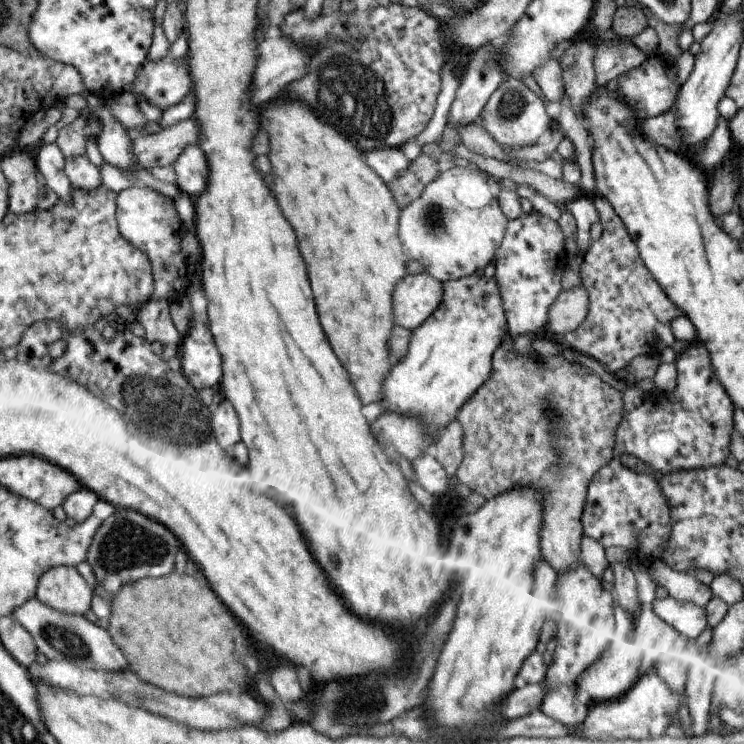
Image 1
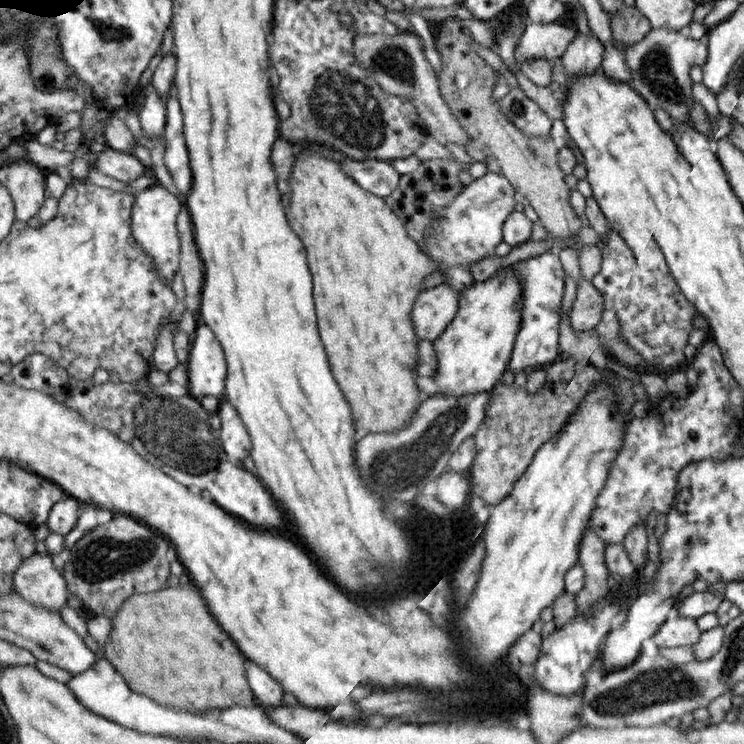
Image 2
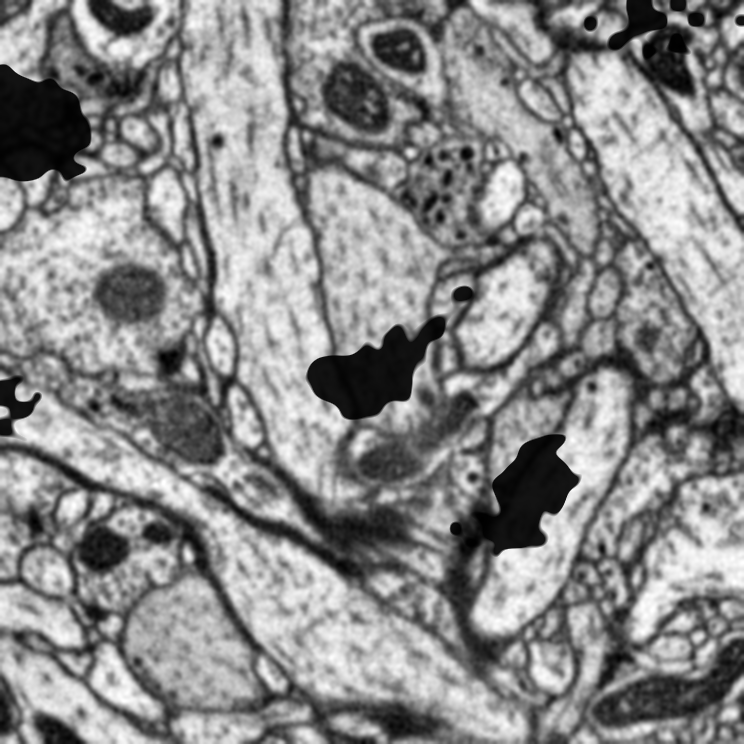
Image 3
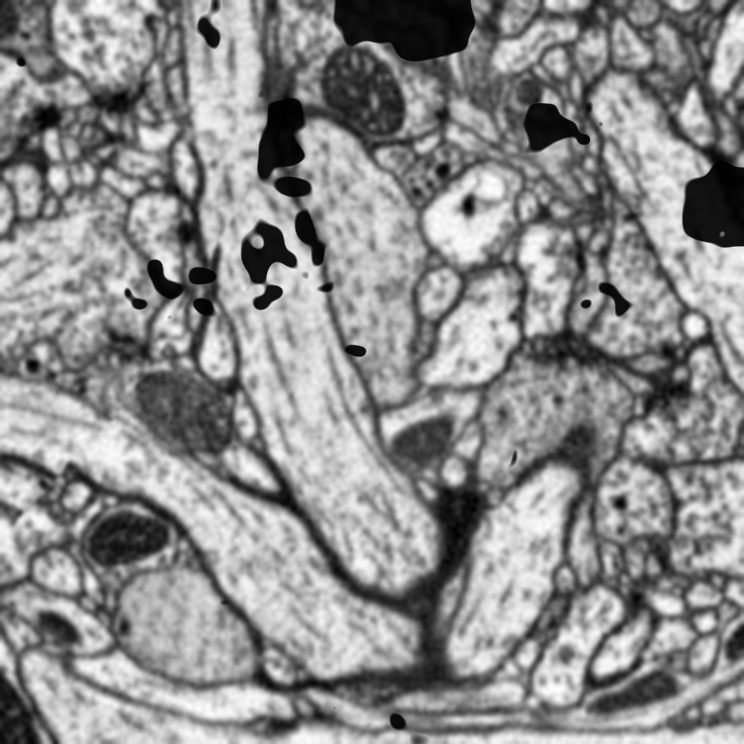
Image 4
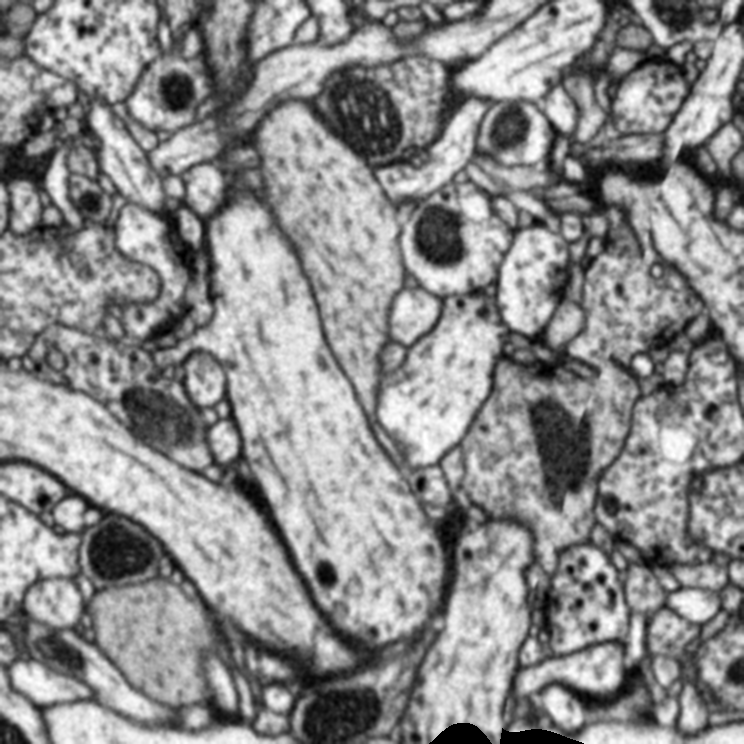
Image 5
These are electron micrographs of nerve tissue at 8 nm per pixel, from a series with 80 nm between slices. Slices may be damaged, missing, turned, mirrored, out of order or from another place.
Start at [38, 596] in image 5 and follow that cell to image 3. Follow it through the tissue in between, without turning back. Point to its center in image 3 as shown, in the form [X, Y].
[45, 569]

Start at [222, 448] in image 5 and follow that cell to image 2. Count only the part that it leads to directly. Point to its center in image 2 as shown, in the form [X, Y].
[238, 442]

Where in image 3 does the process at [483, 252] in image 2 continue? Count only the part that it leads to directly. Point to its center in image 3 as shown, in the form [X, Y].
[504, 192]

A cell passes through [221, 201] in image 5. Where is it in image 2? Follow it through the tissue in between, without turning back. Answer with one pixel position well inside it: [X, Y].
[178, 161]

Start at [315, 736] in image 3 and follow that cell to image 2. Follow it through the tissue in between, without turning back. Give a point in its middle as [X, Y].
[102, 688]

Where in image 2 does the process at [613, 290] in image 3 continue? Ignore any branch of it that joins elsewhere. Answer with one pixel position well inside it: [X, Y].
[586, 314]

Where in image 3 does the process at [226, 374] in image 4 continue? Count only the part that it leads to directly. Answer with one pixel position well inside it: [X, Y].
[221, 345]

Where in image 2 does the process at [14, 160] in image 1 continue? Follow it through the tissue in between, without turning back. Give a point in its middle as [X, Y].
[30, 184]

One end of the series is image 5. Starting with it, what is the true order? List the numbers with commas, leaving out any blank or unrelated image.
5, 1, 4, 2, 3

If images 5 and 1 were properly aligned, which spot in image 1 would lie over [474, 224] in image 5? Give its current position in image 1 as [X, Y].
[469, 210]

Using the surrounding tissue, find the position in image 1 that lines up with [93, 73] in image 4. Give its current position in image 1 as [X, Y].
[90, 62]

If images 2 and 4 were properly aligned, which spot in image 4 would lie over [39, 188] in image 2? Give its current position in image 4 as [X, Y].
[42, 184]

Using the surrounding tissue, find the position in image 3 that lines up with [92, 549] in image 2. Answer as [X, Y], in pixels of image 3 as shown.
[100, 537]

